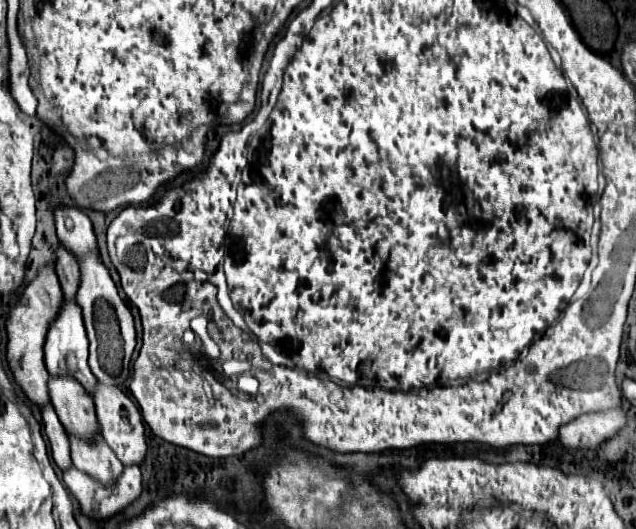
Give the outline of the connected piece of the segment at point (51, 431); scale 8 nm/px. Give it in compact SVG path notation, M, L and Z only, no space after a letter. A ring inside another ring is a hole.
M50 402L42 404L42 420L44 420L44 432L48 436L50 442L50 450L52 450L52 458L58 464L60 470L66 470L72 460L70 460L70 444L68 444L68 436L64 426L60 424L54 408Z

